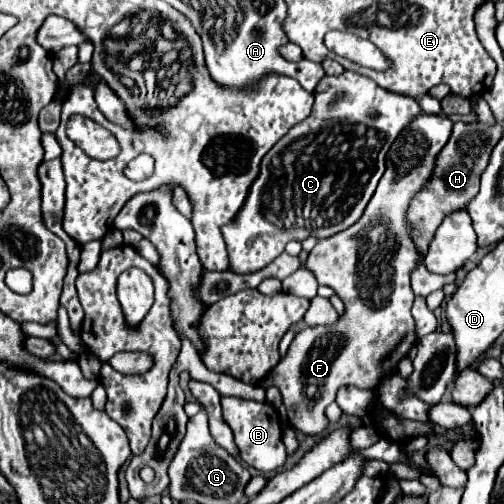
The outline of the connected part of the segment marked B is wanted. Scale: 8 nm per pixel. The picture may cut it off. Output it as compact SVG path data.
M221 396L221 406L223 406L223 418L233 430L235 444L239 448L241 460L261 472L271 472L277 470L285 464L287 452L281 442L281 422L277 410L267 404L267 402L253 402L253 400L243 400L235 396Z

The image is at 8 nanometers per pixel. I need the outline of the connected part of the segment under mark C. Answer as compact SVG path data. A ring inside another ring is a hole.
M345 70L341 76L325 76L319 86L315 88L315 104L313 104L313 112L307 116L307 120L303 120L301 124L295 124L267 154L265 158L261 160L261 170L259 170L259 176L257 180L253 182L251 190L249 190L249 196L241 208L241 212L237 214L237 220L233 220L233 224L227 224L221 228L223 232L223 238L227 242L227 252L229 252L229 270L231 272L237 272L237 274L249 274L249 272L257 272L261 270L263 266L267 266L271 260L275 260L285 244L289 240L303 240L307 236L315 236L315 238L329 238L341 230L347 230L349 226L353 226L361 216L363 216L363 210L365 206L369 204L375 188L377 188L377 182L381 178L381 174L385 172L385 154L389 150L389 146L393 144L393 140L399 136L399 132L409 124L411 118L415 118L417 114L421 112L419 104L415 98L409 98L409 96L399 96L399 94L393 94L393 92L387 92L385 88L377 86L371 78L367 76L361 76L357 72L351 72L351 70Z

